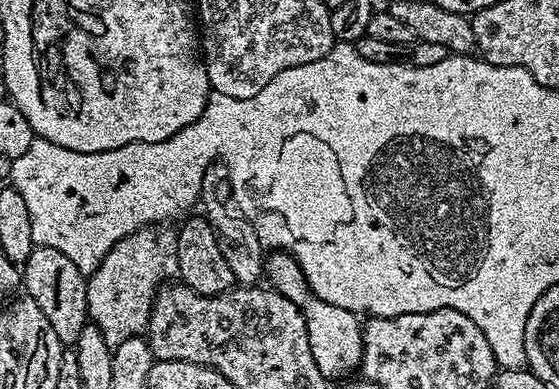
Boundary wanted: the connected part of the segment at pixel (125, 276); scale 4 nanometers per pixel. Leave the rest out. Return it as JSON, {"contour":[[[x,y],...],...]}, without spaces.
{"contour":[[[149,226],[122,238],[87,277],[89,321],[102,330],[102,338],[113,349],[126,342],[126,338],[139,336],[147,329],[156,293],[165,282],[180,275],[176,232],[160,231],[164,230]]]}

